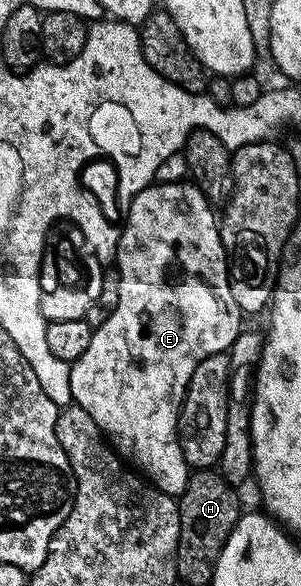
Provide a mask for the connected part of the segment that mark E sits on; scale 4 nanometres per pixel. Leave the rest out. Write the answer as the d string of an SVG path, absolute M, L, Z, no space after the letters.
M189 180L150 184L133 197L131 208L123 219L121 242L117 245L117 257L115 259L115 268L121 274L119 304L113 310L108 311L106 318L109 319L102 326L98 325L94 329L93 339L87 348L87 352L83 352L83 356L79 356L79 360L72 363L69 368L73 402L81 406L83 412L87 412L87 416L91 416L91 420L95 420L97 427L101 429L102 434L107 436L108 441L112 443L122 459L128 460L142 475L152 479L158 490L174 496L180 496L187 488L191 473L177 439L177 424L183 414L185 389L189 387L189 381L195 372L195 368L199 368L201 362L207 360L207 356L226 353L227 347L239 337L243 329L242 312L235 304L235 296L231 296L229 263L225 256L225 246L221 242L219 218L218 215L213 215L213 210L214 207L205 198L205 193Z

